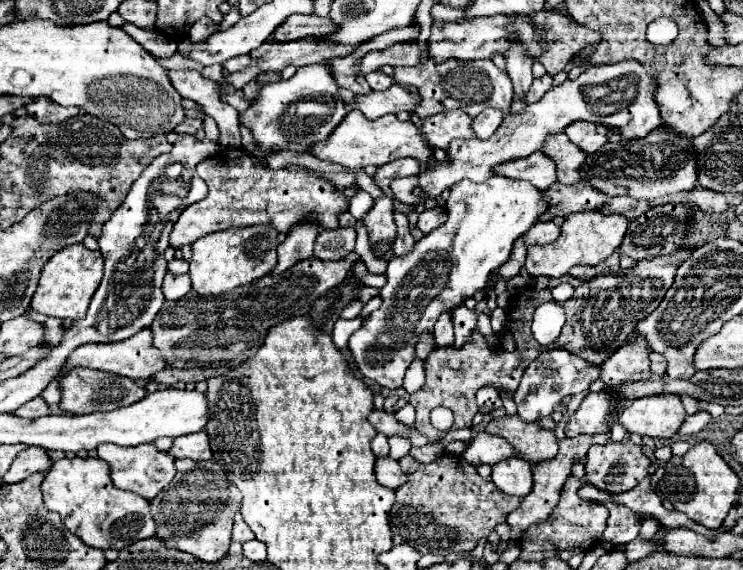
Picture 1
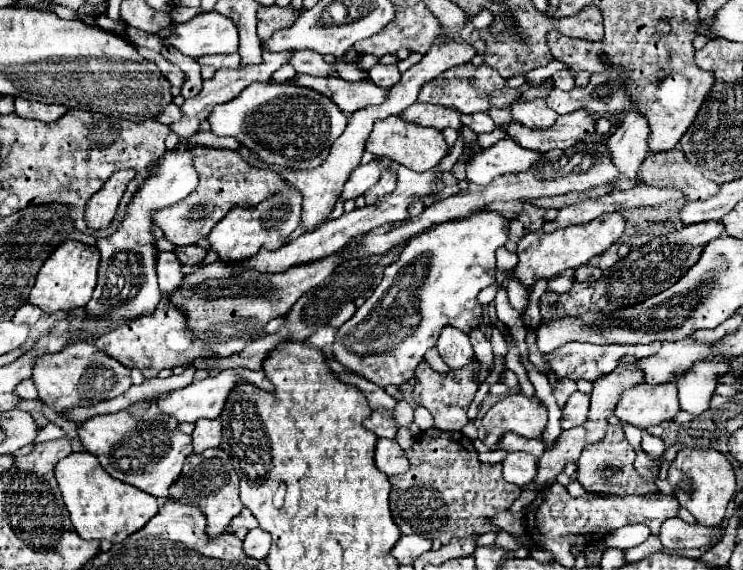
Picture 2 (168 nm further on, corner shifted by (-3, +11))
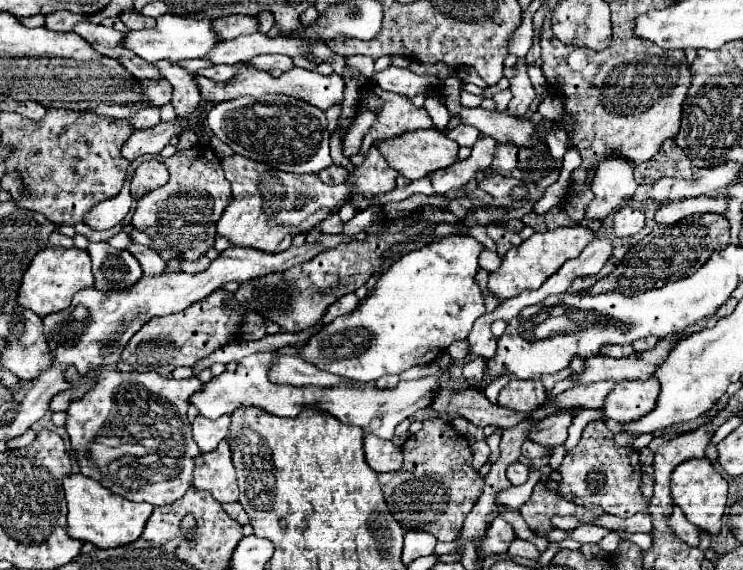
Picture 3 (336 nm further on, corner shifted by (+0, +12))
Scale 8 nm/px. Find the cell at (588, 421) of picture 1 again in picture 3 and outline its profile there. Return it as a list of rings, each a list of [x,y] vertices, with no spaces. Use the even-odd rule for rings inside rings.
[[[571,412],[551,414],[551,416],[543,418],[541,422],[533,424],[527,438],[541,444],[541,446],[547,446],[547,448],[563,444],[567,440],[567,428],[569,428],[571,420],[573,420]]]

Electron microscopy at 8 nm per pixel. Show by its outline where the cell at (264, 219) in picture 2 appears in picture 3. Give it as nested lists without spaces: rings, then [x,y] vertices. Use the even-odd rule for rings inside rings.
[[[239,154],[223,158],[221,164],[231,182],[233,200],[217,222],[217,234],[225,236],[233,246],[273,252],[287,234],[295,236],[301,228],[309,230],[325,220],[347,192],[345,184],[327,186],[317,174],[287,174]]]

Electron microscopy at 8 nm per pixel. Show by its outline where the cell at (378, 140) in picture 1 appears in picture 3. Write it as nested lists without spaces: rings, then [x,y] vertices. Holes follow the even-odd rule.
[[[437,130],[407,132],[403,136],[377,142],[375,146],[383,152],[383,156],[387,158],[391,168],[395,168],[399,174],[403,174],[409,180],[419,180],[433,170],[449,168],[451,164],[457,162],[457,152],[459,152],[459,146],[453,140],[449,140],[443,132],[437,132]]]

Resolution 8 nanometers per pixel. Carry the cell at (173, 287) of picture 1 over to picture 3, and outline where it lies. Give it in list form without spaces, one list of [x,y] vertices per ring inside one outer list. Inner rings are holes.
[[[131,244],[131,246],[127,246],[125,250],[131,252],[131,254],[139,260],[139,264],[141,264],[145,276],[159,276],[159,274],[163,274],[163,270],[165,270],[165,262],[163,262],[161,256],[159,256],[157,252],[153,252],[149,246]]]

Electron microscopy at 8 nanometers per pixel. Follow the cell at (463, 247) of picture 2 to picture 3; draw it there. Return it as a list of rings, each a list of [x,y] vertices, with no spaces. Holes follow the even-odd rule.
[[[451,234],[405,254],[379,276],[355,312],[323,326],[299,348],[299,356],[319,370],[359,382],[375,382],[383,374],[431,364],[449,344],[465,340],[473,322],[487,312],[475,282],[481,250],[483,244],[473,236]]]

